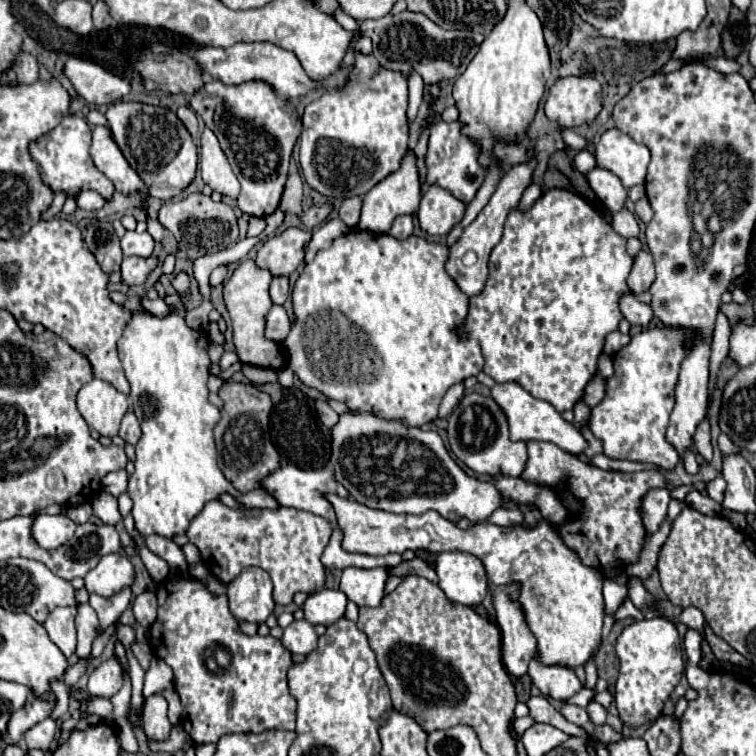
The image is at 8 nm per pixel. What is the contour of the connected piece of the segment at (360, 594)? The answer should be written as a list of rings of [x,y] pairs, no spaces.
[[[345,569],[341,591],[359,607],[377,607],[383,599],[387,569]]]

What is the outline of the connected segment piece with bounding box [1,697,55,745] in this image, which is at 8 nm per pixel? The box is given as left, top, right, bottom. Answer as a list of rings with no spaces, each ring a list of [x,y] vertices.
[[[29,697],[27,703],[11,715],[5,731],[1,733],[1,741],[5,745],[17,745],[17,741],[23,737],[23,733],[27,729],[31,729],[33,725],[37,725],[39,721],[49,717],[53,707],[55,707],[55,703],[49,701],[49,699]]]

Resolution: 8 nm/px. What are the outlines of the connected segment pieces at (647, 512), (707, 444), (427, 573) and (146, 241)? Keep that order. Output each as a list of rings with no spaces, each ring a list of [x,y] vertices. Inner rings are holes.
[[[657,487],[651,489],[643,499],[641,499],[641,519],[643,519],[643,527],[647,531],[647,535],[653,535],[661,521],[667,517],[667,505],[669,505],[671,497],[669,491],[665,487]]]
[[[705,419],[703,423],[697,425],[697,431],[693,435],[693,447],[697,449],[697,453],[703,455],[703,459],[709,463],[711,461],[711,429],[709,429],[709,421]]]
[[[413,559],[413,561],[407,561],[407,563],[399,563],[397,567],[393,567],[389,571],[389,577],[397,577],[397,575],[419,575],[419,577],[425,577],[433,583],[437,583],[437,575],[435,571],[421,559]]]
[[[127,231],[121,239],[121,249],[123,249],[123,257],[153,255],[153,237],[147,231],[145,233]]]

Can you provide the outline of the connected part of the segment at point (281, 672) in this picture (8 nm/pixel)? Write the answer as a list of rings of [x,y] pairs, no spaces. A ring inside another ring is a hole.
[[[185,575],[161,583],[157,589],[157,599],[159,599],[159,617],[151,625],[149,645],[153,655],[163,659],[175,673],[175,691],[179,693],[183,703],[181,725],[183,729],[191,729],[187,733],[193,745],[217,743],[219,737],[227,733],[263,733],[269,729],[283,729],[283,731],[295,729],[297,701],[287,687],[287,669],[293,665],[293,659],[279,639],[271,635],[267,637],[243,635],[237,619],[229,613],[227,597],[225,595],[217,597],[209,593],[203,583]],[[217,651],[225,651],[231,657],[227,667],[221,667],[217,663],[215,659]]]

